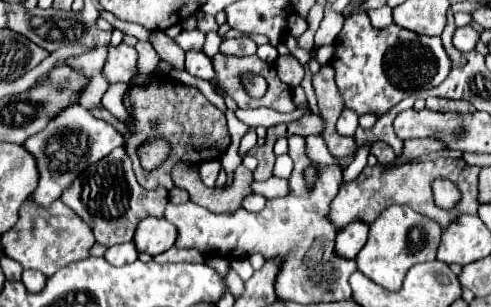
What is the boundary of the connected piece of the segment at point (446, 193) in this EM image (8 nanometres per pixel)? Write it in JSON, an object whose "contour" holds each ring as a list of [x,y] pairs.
{"contour":[[[437,178],[431,188],[433,188],[435,204],[441,206],[443,210],[451,210],[460,200],[460,191],[456,185],[451,182],[451,180],[447,180],[447,178]]]}

